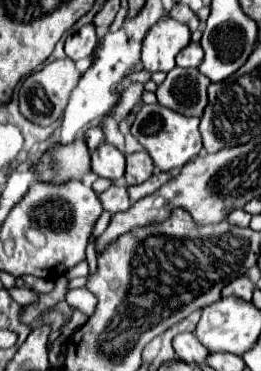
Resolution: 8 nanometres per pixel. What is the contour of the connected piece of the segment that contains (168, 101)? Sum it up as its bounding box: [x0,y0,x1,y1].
[158,68,210,116]

